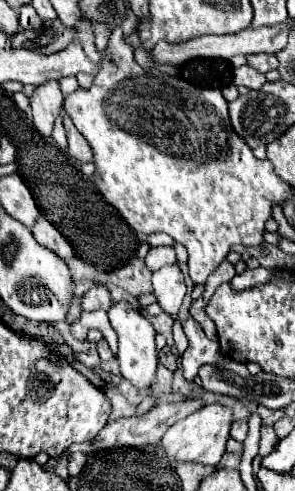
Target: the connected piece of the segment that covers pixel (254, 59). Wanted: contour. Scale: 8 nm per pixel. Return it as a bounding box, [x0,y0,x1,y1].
[247,53,277,73]

